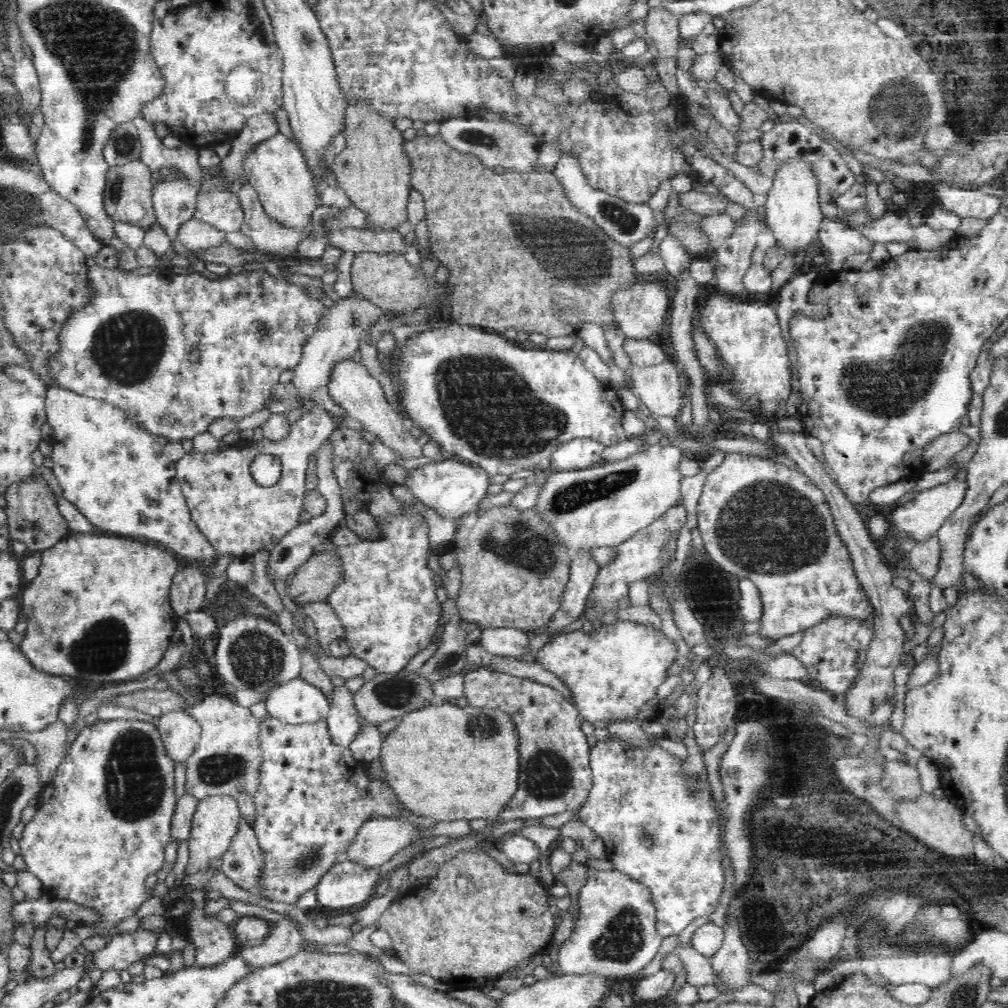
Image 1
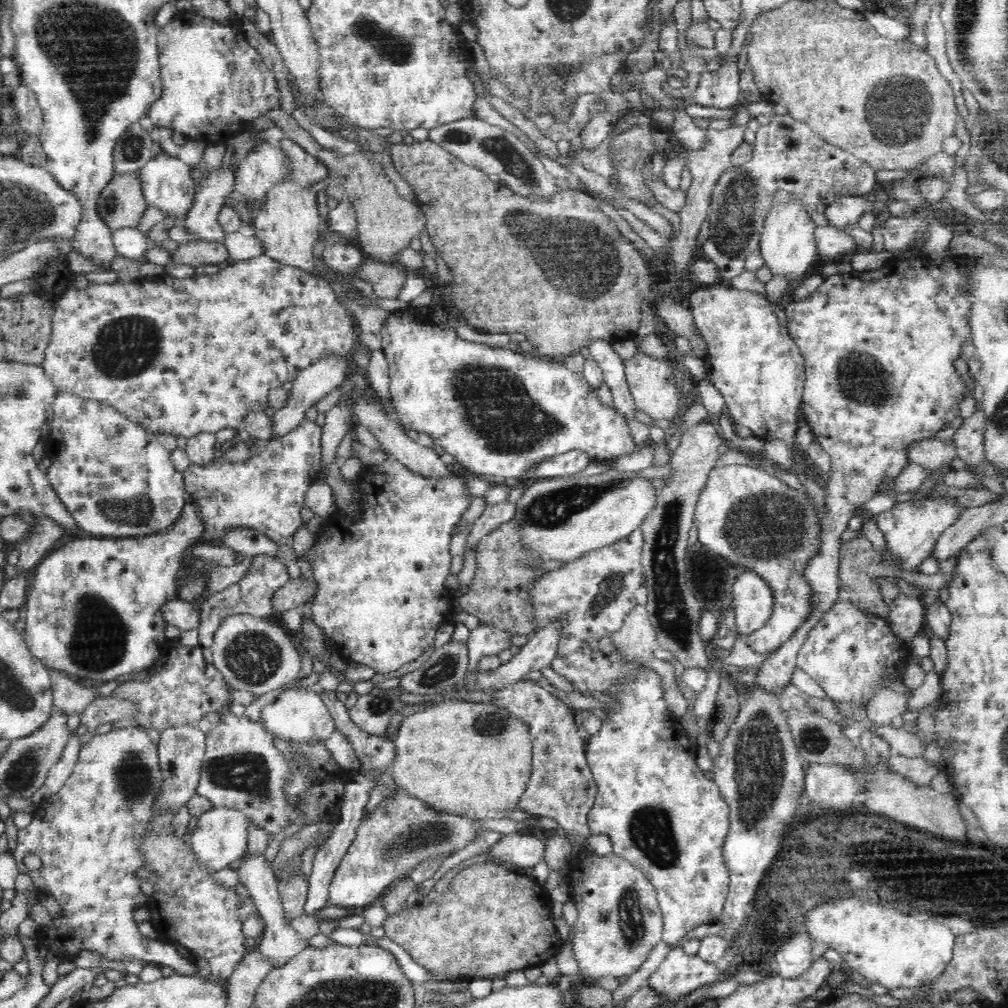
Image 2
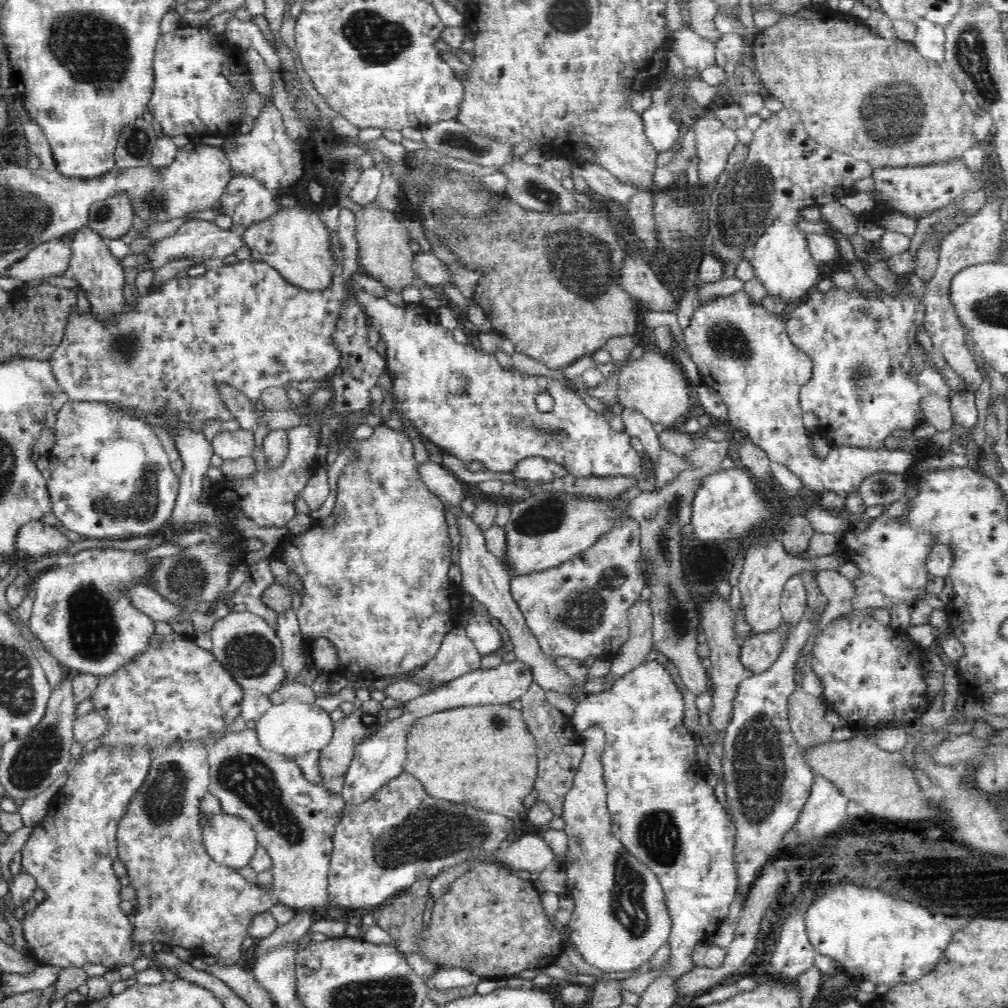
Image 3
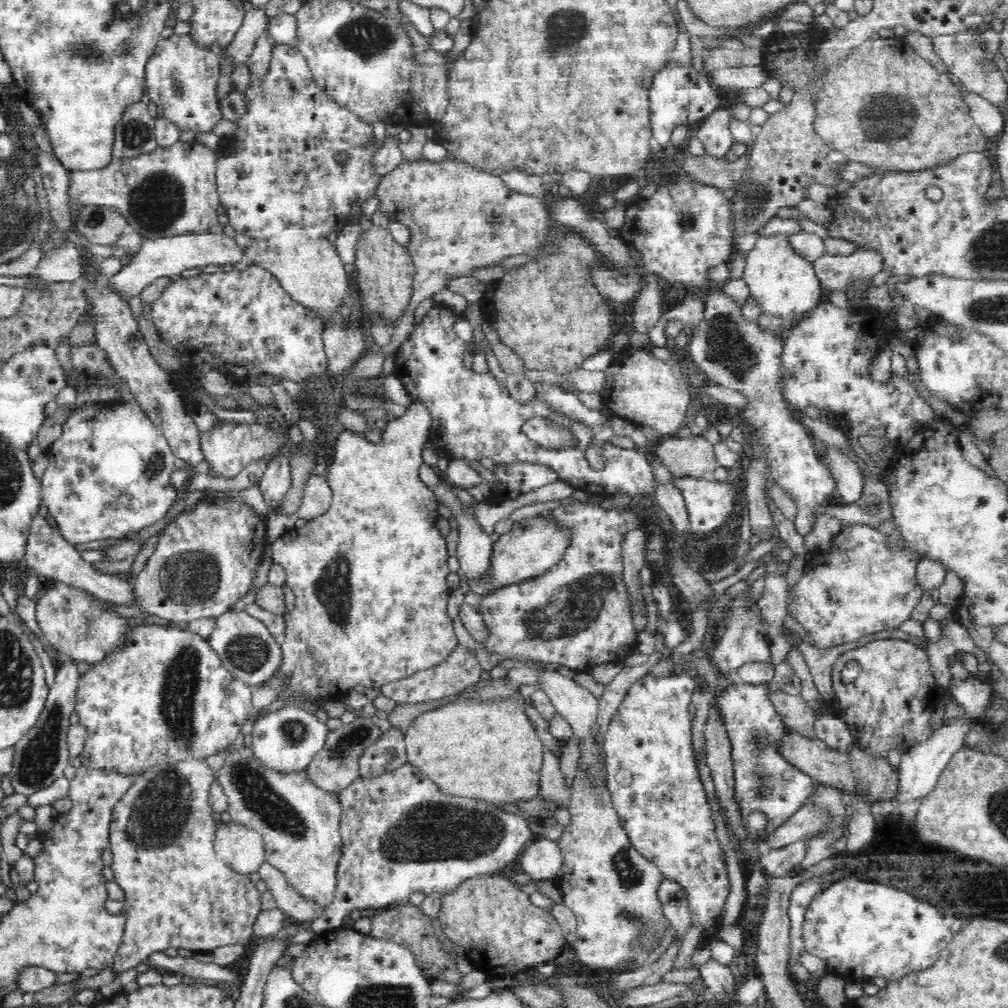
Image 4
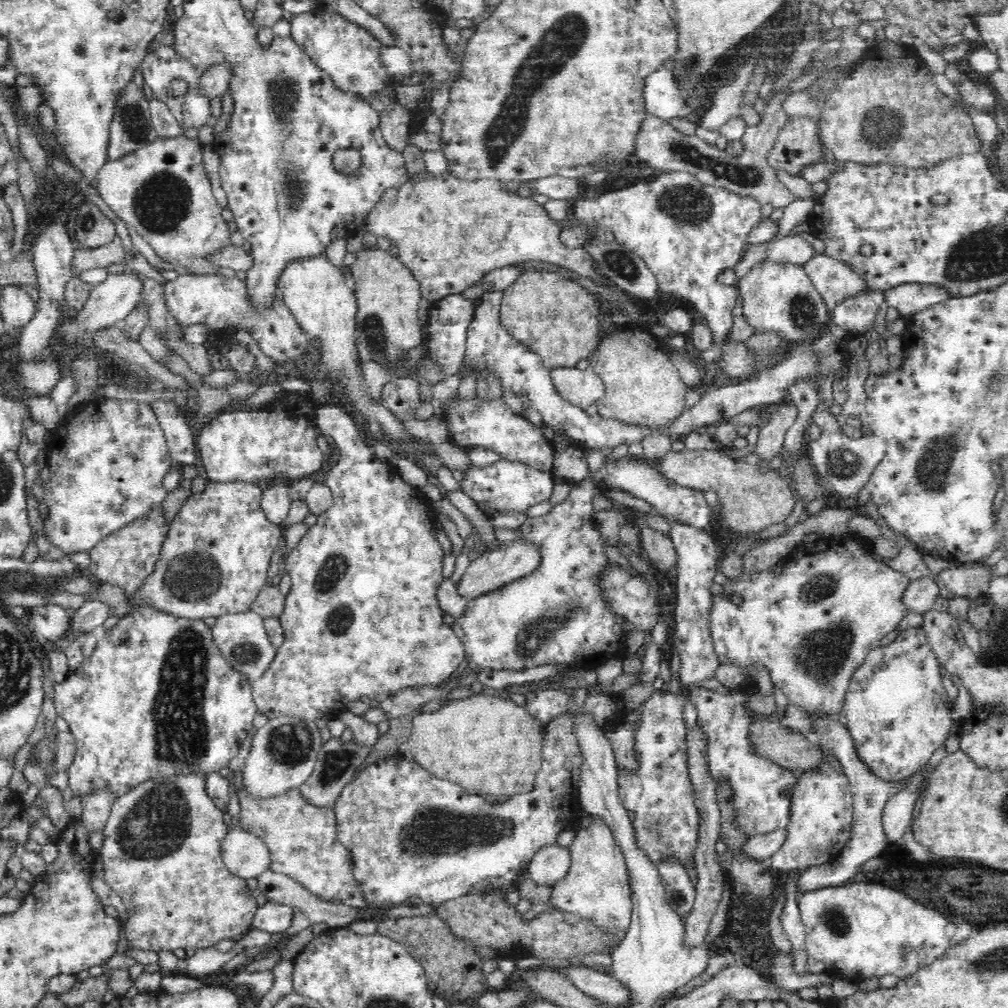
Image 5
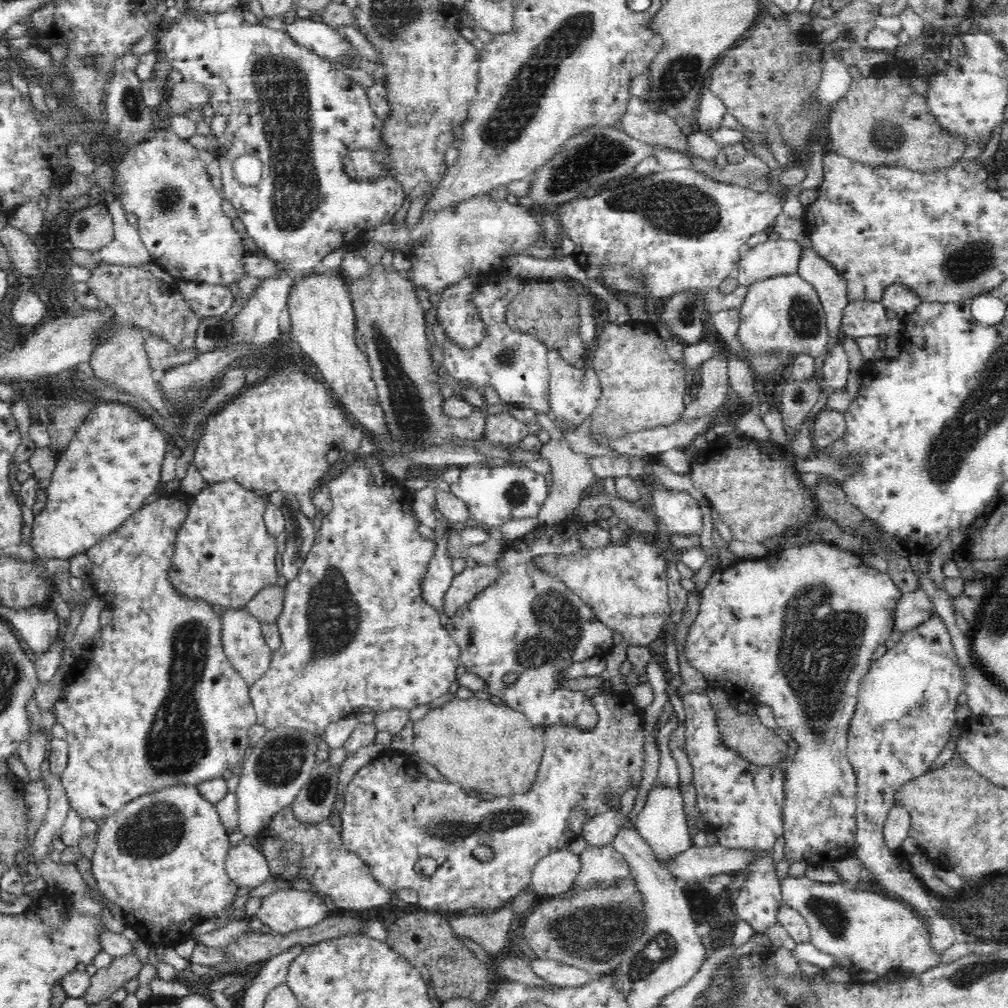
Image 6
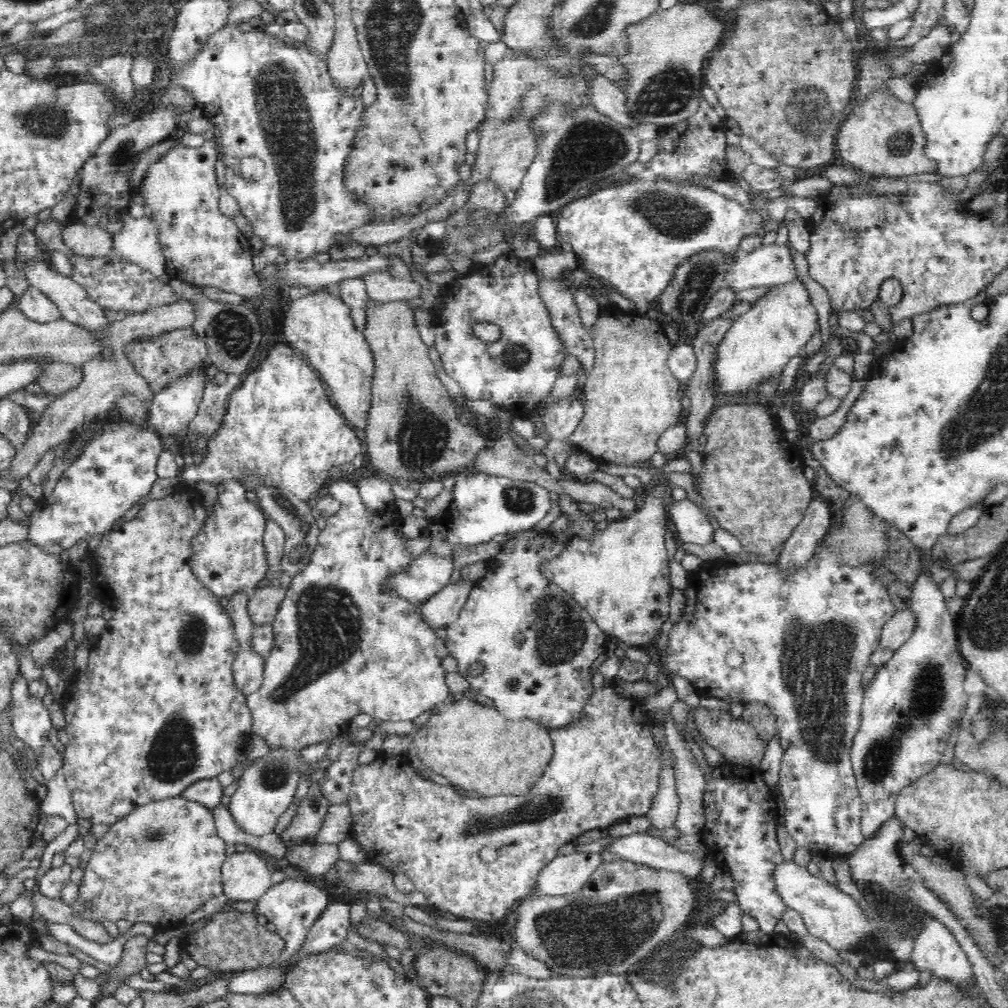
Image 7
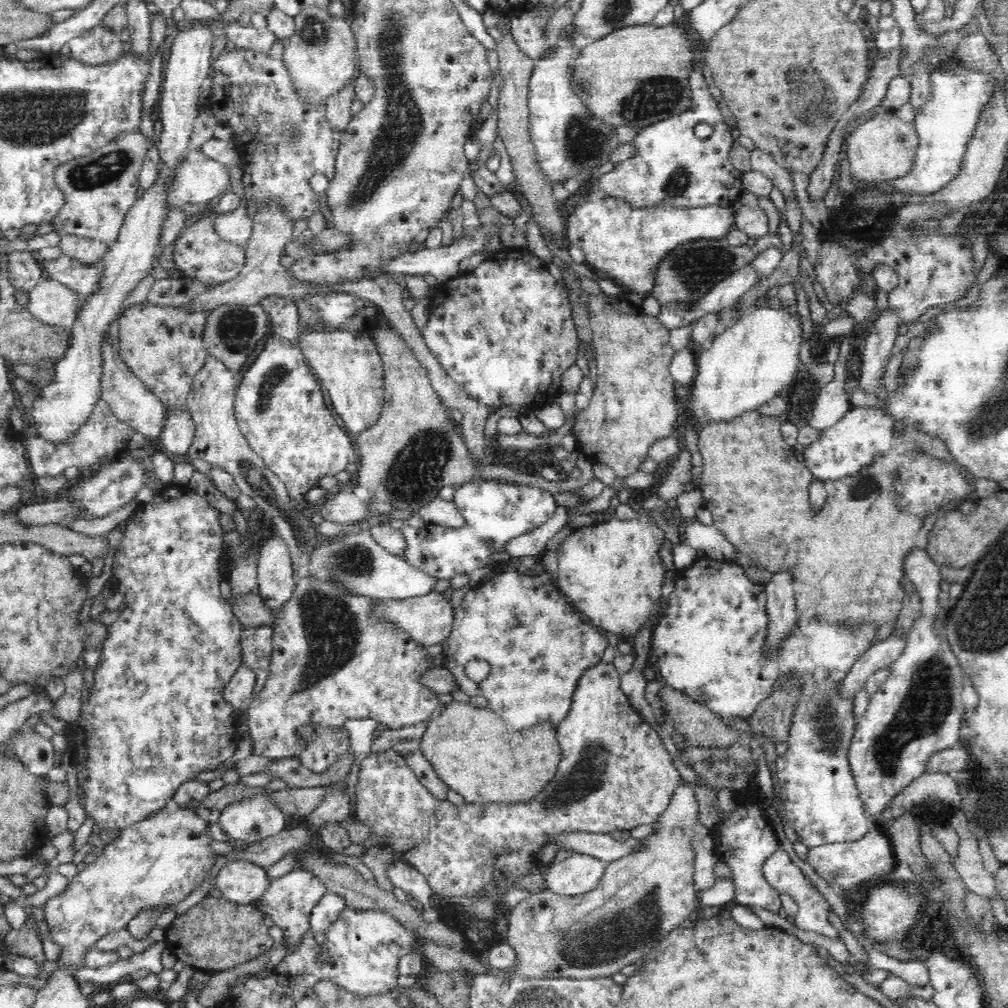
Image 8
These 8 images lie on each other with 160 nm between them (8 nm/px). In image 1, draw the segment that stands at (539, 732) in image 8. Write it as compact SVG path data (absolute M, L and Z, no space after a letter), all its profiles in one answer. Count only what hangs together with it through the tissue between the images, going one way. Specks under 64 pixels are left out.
M441 701L420 710L403 714L400 722L388 732L379 756L387 783L394 789L400 801L415 815L440 820L471 821L495 817L512 794L516 792L519 779L518 750L513 722L505 712L498 709L460 708Z

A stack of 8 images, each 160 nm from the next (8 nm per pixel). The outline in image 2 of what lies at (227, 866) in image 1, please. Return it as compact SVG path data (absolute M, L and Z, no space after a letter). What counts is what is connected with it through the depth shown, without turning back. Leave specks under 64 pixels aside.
M246 848L246 852L242 854L238 861L238 866L235 868L238 882L246 888L248 896L257 908L256 913L262 917L265 924L264 933L256 946L259 948L261 954L267 956L275 964L275 968L280 968L290 958L294 958L296 954L300 954L309 945L306 941L302 941L298 937L298 932L293 930L293 927L284 918L280 893L278 892L279 881L276 880L272 864L268 862L268 858L266 858L264 853L252 853L252 851L248 851Z

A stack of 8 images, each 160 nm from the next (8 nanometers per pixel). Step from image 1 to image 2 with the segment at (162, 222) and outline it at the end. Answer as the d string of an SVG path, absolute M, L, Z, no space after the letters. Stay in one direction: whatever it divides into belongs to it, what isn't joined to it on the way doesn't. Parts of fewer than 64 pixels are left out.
M167 153L150 159L140 170L140 181L145 198L150 204L154 204L166 218L174 218L184 223L184 220L192 208L192 200L195 199L197 187L193 170L189 164Z

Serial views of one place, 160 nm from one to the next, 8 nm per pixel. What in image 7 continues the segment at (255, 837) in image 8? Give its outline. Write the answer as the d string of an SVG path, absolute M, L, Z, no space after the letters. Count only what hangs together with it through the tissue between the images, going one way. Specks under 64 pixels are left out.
M282 746L272 747L265 755L250 761L240 780L235 782L229 809L244 831L262 836L273 832L280 816L290 808L298 792L298 780L309 764L300 749Z

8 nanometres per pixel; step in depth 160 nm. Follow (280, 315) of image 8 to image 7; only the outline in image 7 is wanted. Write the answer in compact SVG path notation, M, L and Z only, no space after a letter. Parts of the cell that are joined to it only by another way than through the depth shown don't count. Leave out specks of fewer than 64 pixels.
M216 140L204 141L198 148L192 148L180 143L170 148L164 156L160 156L154 164L150 164L141 180L140 198L144 200L146 215L157 228L157 244L165 266L165 278L178 279L186 282L194 288L205 286L214 287L222 292L234 292L244 298L261 296L261 302L280 306L280 298L264 291L259 277L253 267L252 245L232 220L232 217L224 216L219 207L221 189L216 179L215 164L218 158Z

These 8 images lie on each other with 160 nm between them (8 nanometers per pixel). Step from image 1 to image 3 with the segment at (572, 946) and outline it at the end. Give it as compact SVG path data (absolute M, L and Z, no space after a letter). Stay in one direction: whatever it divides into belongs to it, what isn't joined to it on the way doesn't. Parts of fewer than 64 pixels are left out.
M592 725L584 732L582 732L582 739L584 744L584 758L580 764L580 770L576 774L574 780L574 786L572 790L566 794L563 806L563 818L565 820L566 834L568 835L568 854L566 854L565 862L563 864L567 872L567 894L571 894L575 902L575 908L572 911L571 919L569 922L570 927L570 939L571 945L580 953L583 960L586 961L590 966L605 971L607 973L617 972L630 972L636 970L642 964L646 964L651 960L653 955L656 953L658 948L662 947L668 942L668 936L670 936L671 920L668 914L668 909L665 906L665 898L663 893L662 885L657 880L654 873L642 864L636 857L632 856L621 844L619 837L612 836L610 834L610 827L612 826L611 820L609 820L609 812L605 800L605 784L603 781L603 770L601 769L601 763L599 762L599 756L603 753L603 746L606 745L606 734L604 729L598 725Z

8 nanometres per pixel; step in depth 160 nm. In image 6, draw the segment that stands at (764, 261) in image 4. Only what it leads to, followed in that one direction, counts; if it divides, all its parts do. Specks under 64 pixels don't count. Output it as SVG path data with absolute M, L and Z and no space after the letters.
M797 271L788 274L772 275L768 278L756 279L748 285L748 292L740 308L741 323L737 330L737 338L742 346L742 357L746 351L759 353L760 351L774 351L786 355L795 353L799 355L804 352L808 356L822 358L830 350L830 331L826 323L826 313L822 306L817 290Z

